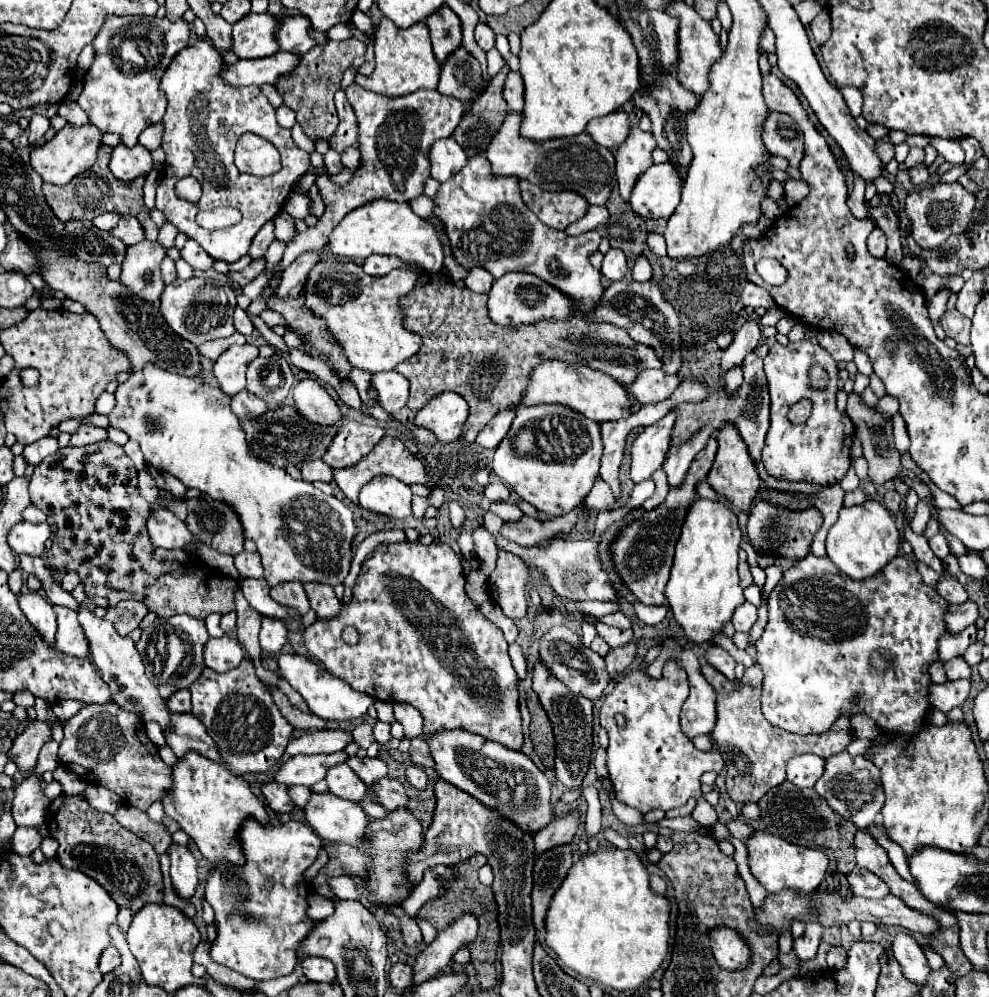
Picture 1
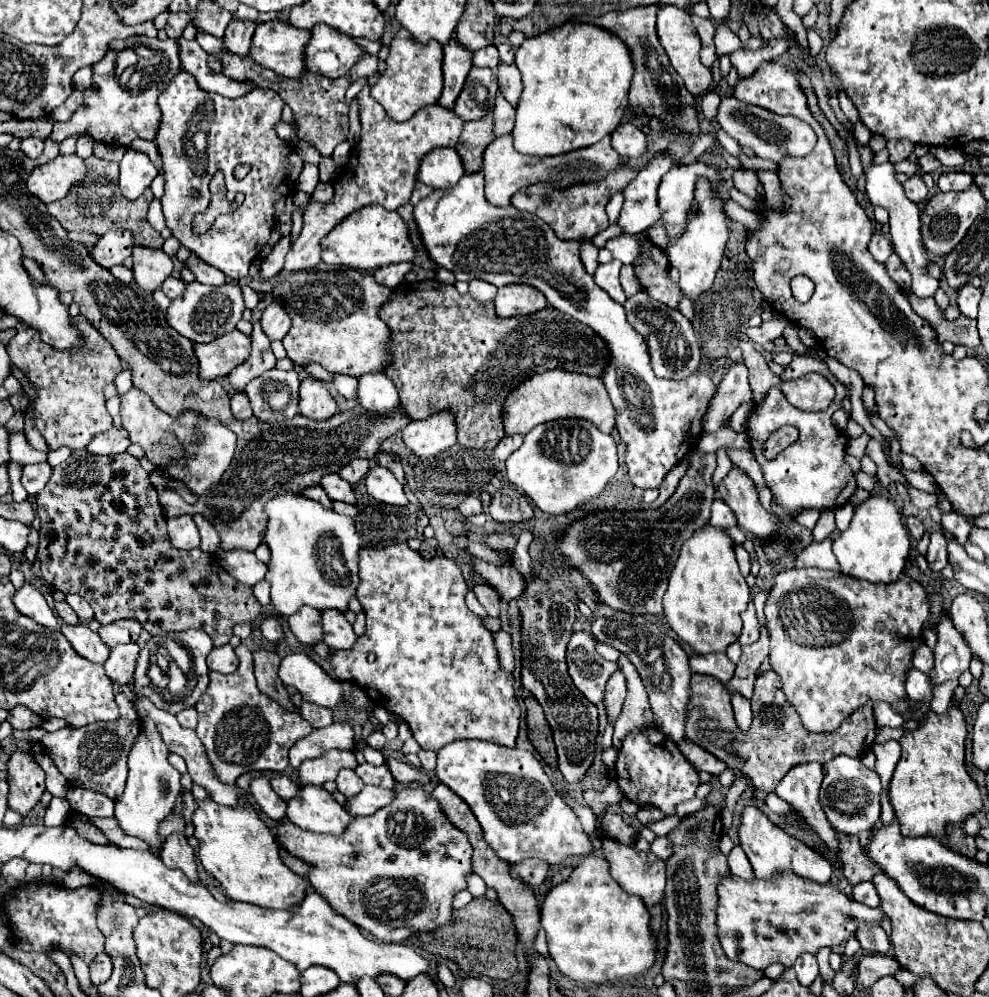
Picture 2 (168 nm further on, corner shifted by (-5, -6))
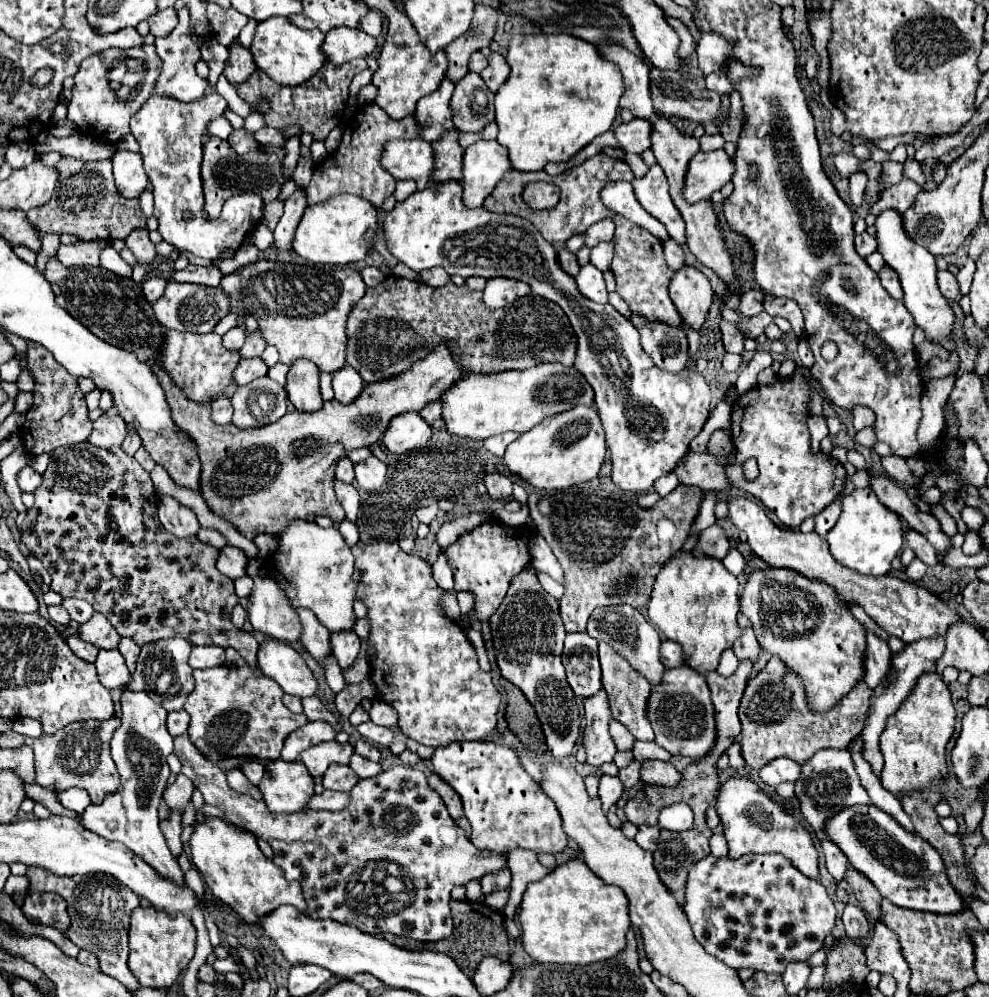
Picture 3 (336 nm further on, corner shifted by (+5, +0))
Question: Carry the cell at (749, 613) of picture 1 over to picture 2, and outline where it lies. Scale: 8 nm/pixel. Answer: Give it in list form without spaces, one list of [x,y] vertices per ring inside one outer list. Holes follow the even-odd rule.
[[[749,604],[749,608],[741,614],[743,620],[743,630],[739,636],[739,644],[753,644],[759,640],[759,622],[757,622],[757,614],[755,614],[755,606]]]

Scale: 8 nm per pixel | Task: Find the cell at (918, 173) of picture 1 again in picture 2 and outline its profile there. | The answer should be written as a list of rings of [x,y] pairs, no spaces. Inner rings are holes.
[[[911,176],[911,178],[903,184],[903,188],[905,188],[905,196],[907,196],[911,202],[915,202],[915,204],[919,204],[919,202],[923,202],[923,200],[927,198],[927,186],[925,186],[925,182],[921,180],[921,176]]]

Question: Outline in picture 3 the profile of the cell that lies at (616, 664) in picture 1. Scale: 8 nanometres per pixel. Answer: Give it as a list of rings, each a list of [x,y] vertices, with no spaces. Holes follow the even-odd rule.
[[[605,690],[585,698],[585,718],[587,728],[583,734],[583,746],[587,748],[587,762],[591,766],[613,762],[617,748],[609,736],[609,722],[613,720],[613,714]]]

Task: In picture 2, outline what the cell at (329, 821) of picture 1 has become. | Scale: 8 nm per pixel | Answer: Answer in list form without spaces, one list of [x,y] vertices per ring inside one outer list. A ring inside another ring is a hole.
[[[315,784],[299,786],[299,796],[287,802],[287,818],[303,830],[335,836],[343,834],[353,820],[323,786]]]

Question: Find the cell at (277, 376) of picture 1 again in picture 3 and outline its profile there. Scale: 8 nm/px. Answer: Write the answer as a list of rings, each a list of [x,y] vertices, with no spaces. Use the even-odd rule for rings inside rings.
[[[269,376],[255,378],[253,382],[239,386],[231,402],[235,408],[233,424],[239,428],[265,426],[279,420],[289,408],[285,388]]]

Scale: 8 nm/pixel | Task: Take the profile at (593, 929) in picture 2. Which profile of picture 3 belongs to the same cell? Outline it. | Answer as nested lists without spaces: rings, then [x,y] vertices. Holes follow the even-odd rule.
[[[581,858],[559,864],[537,882],[529,882],[519,906],[523,926],[523,948],[541,964],[587,966],[621,954],[627,946],[625,934],[631,926],[629,902],[621,888],[605,884]]]

